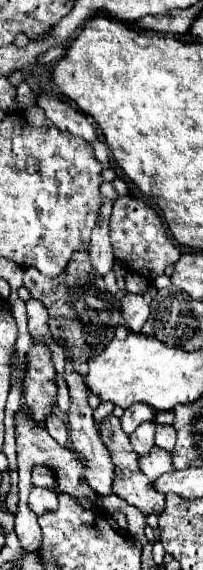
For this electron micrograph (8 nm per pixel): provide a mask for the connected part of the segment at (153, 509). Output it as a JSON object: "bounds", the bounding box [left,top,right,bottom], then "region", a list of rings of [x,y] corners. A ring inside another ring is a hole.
{"bounds":[101,415,165,515],"region":[[[109,415],[103,423],[101,423],[101,437],[105,447],[111,453],[113,465],[115,465],[115,479],[113,479],[113,493],[117,493],[121,499],[125,499],[129,505],[137,507],[143,515],[161,515],[165,509],[165,497],[161,493],[155,491],[153,483],[147,481],[147,477],[143,475],[143,471],[137,465],[137,453],[131,447],[129,435],[125,435],[125,431],[121,431],[121,423],[115,415]]]}

